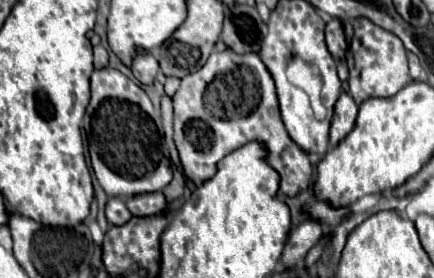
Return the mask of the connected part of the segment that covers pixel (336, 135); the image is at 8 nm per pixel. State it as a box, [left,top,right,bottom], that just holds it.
[331,93,357,145]

